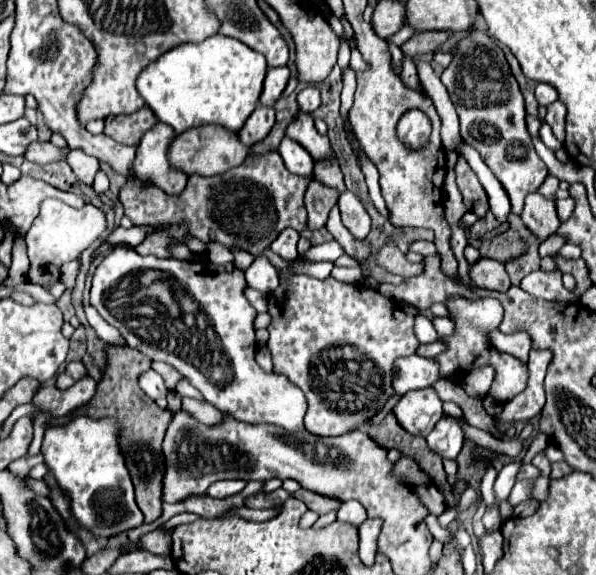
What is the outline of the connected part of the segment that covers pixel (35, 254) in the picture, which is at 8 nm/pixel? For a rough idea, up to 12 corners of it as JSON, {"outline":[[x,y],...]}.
{"outline":[[45,200],[26,233],[27,278],[49,288],[107,230],[105,212]]}

